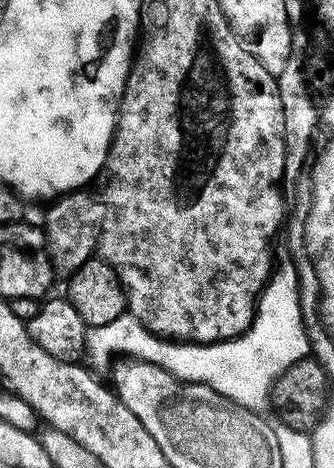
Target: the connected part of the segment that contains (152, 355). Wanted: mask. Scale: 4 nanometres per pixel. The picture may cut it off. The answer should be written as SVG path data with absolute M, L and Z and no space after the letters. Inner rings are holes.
M268 290L259 301L256 319L252 321L251 328L234 340L222 340L218 344L177 342L149 332L131 314L125 314L114 318L114 322L106 322L106 326L89 328L86 356L96 364L111 365L112 356L153 364L187 384L209 384L214 391L222 393L235 404L241 404L251 412L260 412L264 399L267 396L269 399L270 382L279 378L291 364L305 359L311 350L310 342L306 338L304 319L300 313L299 295L295 291ZM243 367L257 367L256 372L260 376L243 376Z

